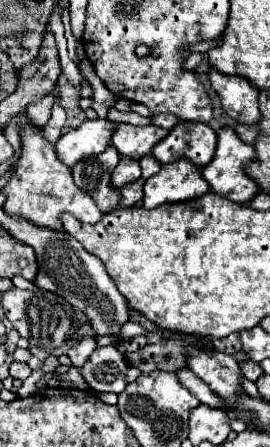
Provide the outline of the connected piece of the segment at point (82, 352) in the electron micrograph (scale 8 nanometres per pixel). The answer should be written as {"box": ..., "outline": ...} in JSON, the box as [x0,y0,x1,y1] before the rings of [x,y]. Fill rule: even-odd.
{"box":[67,336,97,368],"outline":[[[89,336],[89,338],[81,338],[69,352],[67,352],[67,356],[69,356],[69,360],[73,362],[73,366],[75,368],[79,368],[79,364],[83,362],[83,360],[87,360],[87,356],[95,350],[97,346],[95,346],[95,338],[93,336]]]}

